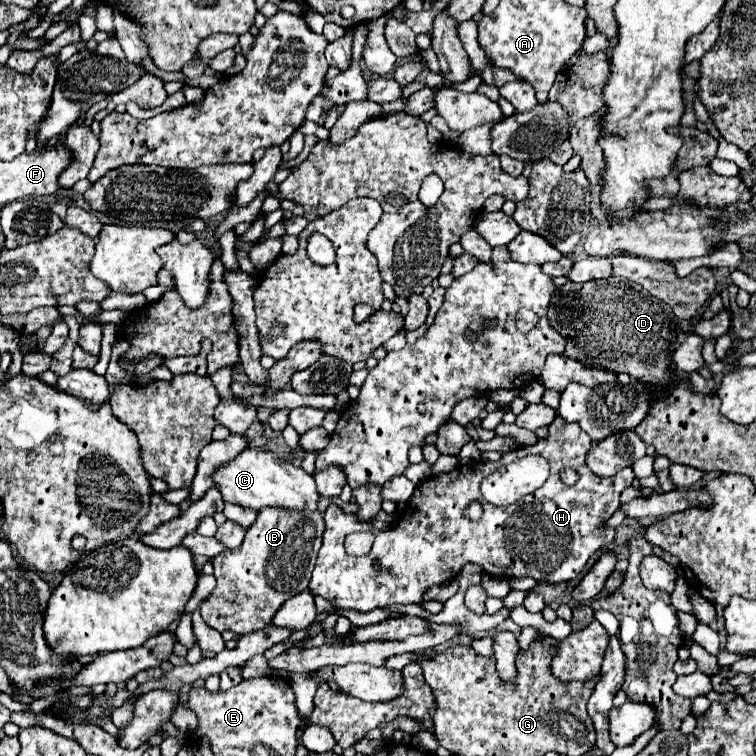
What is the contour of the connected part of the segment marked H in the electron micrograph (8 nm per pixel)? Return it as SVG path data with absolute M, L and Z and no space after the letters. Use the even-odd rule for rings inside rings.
M556 416L556 420L550 424L550 436L546 440L538 440L534 446L520 446L518 450L506 452L502 456L502 460L498 460L498 462L478 462L478 464L470 464L470 466L460 466L448 474L438 474L438 476L432 476L432 478L420 482L416 486L412 498L408 500L408 506L406 506L406 512L404 512L400 524L386 532L376 530L368 522L360 522L356 518L356 514L346 514L340 506L330 504L328 510L324 512L324 520L326 520L326 532L334 532L334 534L330 534L326 538L326 532L324 532L324 542L318 552L316 568L310 578L312 594L318 594L330 602L336 602L338 608L354 608L360 612L368 612L374 608L386 608L392 604L414 604L414 602L418 604L422 600L422 594L428 588L450 582L450 578L456 578L458 572L462 570L462 566L468 562L478 564L486 572L490 572L494 576L504 576L504 578L530 576L538 582L548 582L548 584L574 580L582 572L588 558L614 540L616 532L614 532L614 528L606 526L606 520L620 508L620 494L628 486L632 486L632 480L634 480L632 468L624 468L624 470L620 470L620 474L610 476L610 478L600 478L596 474L592 474L592 470L588 470L586 460L584 460L588 454L588 446L590 446L590 438L586 432L580 430L578 424L566 424L562 418ZM526 454L540 454L548 460L550 476L548 476L546 484L540 490L524 496L520 502L506 506L506 508L496 508L488 502L482 502L482 518L470 520L464 514L464 510L470 502L480 502L482 478L488 476L500 464L508 464L516 458L524 458ZM562 468L574 468L580 474L580 480L574 486L562 484L558 478L558 472ZM360 530L372 532L376 536L376 540L374 540L374 548L366 556L354 558L354 556L346 554L344 534L340 534L340 532L360 532Z

